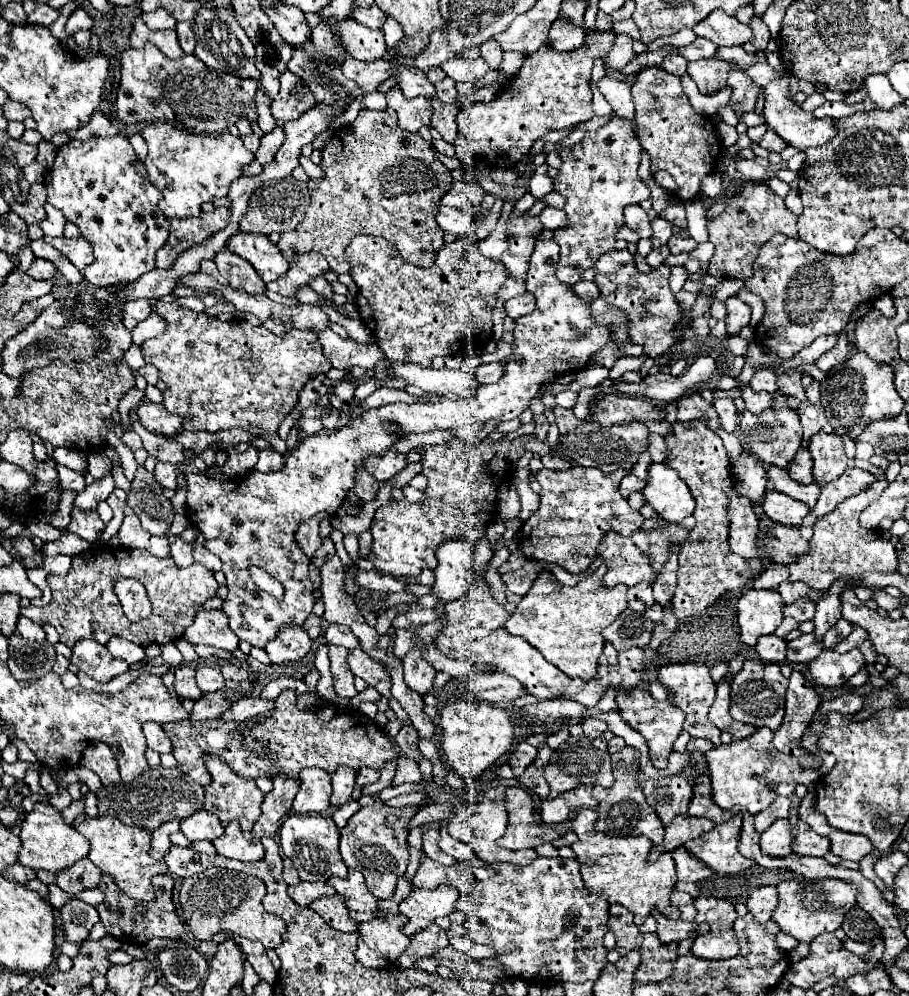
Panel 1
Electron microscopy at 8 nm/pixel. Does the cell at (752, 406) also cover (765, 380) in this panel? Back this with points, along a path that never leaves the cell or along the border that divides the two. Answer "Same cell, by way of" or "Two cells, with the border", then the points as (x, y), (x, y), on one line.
Two cells, with the border (748, 384), (753, 389), (753, 392), (765, 391), (774, 393)

